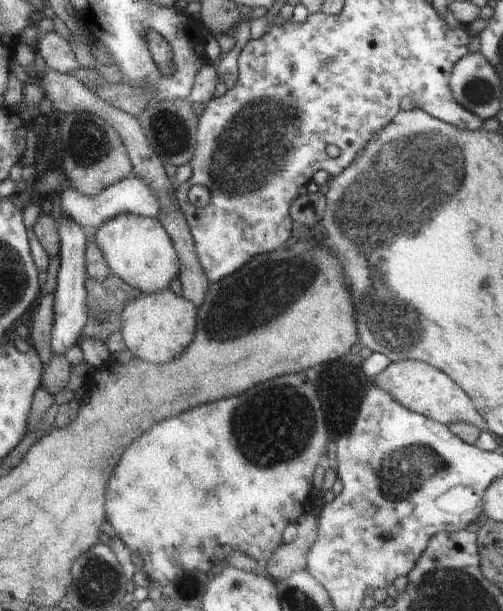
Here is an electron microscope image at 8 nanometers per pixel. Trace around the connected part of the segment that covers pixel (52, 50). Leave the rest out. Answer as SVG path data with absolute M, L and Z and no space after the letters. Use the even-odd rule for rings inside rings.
M42 30L37 51L51 70L65 74L78 74L80 64L77 62L70 41L55 31Z

